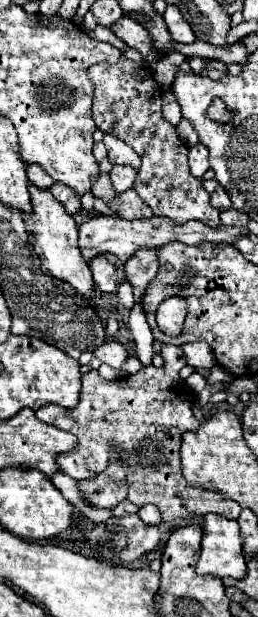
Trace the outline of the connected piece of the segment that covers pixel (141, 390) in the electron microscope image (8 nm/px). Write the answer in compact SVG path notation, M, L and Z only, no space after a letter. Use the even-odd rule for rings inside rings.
M162 344L162 358L162 368L142 368L134 376L124 376L114 382L104 380L96 370L90 370L82 374L82 392L74 408L46 404L36 412L38 420L72 432L78 438L74 452L60 456L58 466L64 474L84 480L102 472L110 464L114 452L126 468L128 500L136 506L158 506L164 522L184 516L206 516L210 512L236 520L242 508L234 500L220 492L190 486L182 476L180 440L182 430L188 430L188 420L194 424L194 418L188 416L192 414L190 408L196 394L178 378L178 370L186 366L182 350L172 344ZM172 382L180 382L180 386L172 388Z

